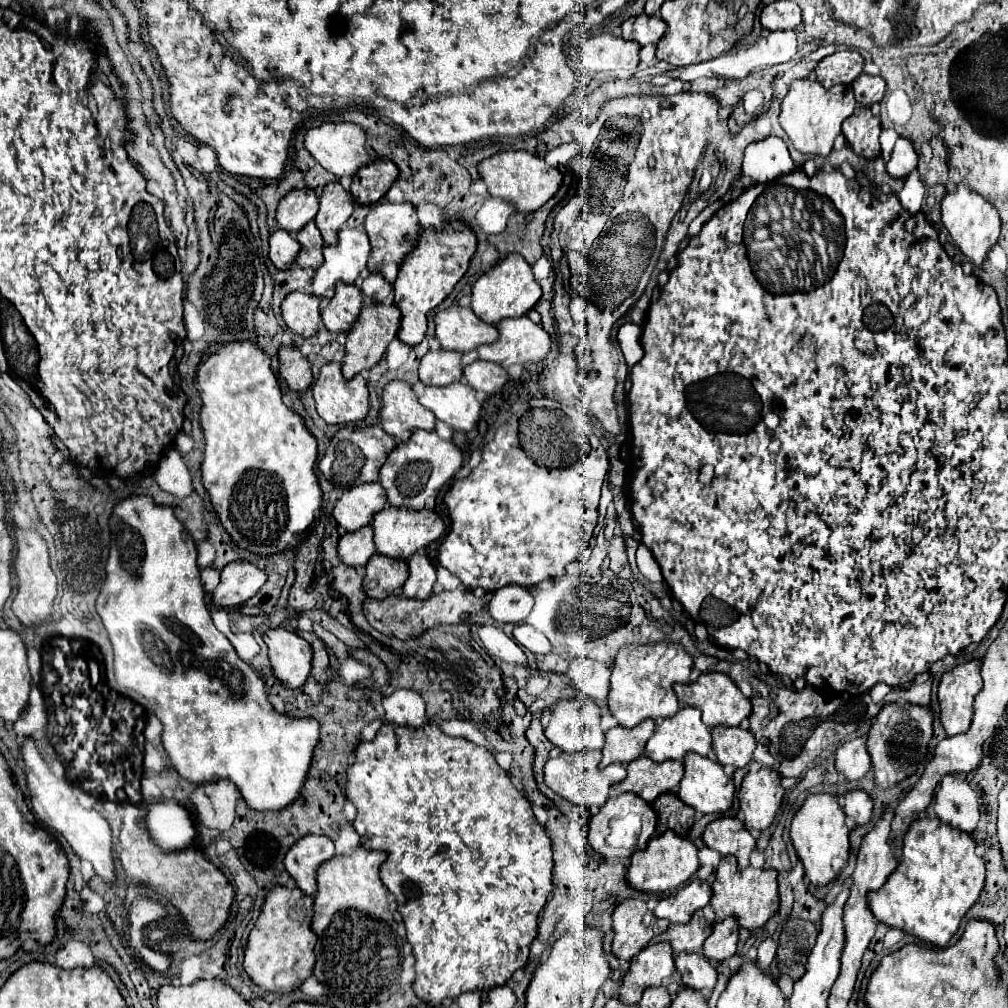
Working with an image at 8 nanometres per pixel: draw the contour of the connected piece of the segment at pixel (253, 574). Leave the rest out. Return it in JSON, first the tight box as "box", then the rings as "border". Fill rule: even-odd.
{"box":[212,559,266,607],"border":[[[242,559],[232,561],[222,569],[222,577],[212,593],[212,599],[222,607],[242,605],[260,591],[266,579],[266,571],[258,569],[254,563]]]}

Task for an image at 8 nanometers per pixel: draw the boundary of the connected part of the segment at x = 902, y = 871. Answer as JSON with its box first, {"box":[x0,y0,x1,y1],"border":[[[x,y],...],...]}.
{"box":[868,817,984,947],"border":[[[922,817],[912,821],[904,835],[902,861],[890,873],[888,881],[878,889],[870,891],[868,905],[874,917],[888,927],[898,927],[922,941],[928,941],[936,947],[946,947],[956,929],[960,927],[966,911],[978,901],[980,891],[984,887],[984,861],[974,853],[974,839],[966,831],[958,831],[936,817]]]}

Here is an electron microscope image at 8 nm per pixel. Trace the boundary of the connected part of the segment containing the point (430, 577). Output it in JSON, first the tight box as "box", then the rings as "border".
{"box":[402,553,436,599],"border":[[[418,553],[408,561],[410,577],[402,587],[402,593],[412,599],[428,599],[436,583],[436,569],[430,565],[426,553]]]}

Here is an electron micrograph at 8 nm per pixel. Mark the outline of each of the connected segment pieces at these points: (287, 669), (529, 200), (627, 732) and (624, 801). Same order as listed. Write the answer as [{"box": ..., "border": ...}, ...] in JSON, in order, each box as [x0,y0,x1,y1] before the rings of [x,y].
[{"box":[264,629,312,689],"border":[[[268,629],[264,633],[274,677],[288,689],[302,687],[310,675],[312,649],[308,641],[288,629]]]},{"box":[478,151,562,213],"border":[[[504,151],[484,159],[478,165],[480,179],[488,185],[488,193],[492,197],[500,197],[516,207],[520,213],[534,213],[548,199],[552,199],[562,183],[562,175],[558,169],[550,167],[542,157],[528,151]]]},{"box":[600,719,654,767],"border":[[[644,719],[632,729],[626,727],[612,727],[606,731],[604,747],[602,747],[602,761],[600,767],[608,767],[610,763],[630,763],[644,753],[644,745],[654,733],[654,719]]]},{"box":[588,793,656,859],"border":[[[622,793],[618,797],[610,797],[600,807],[600,813],[590,819],[588,841],[594,847],[594,851],[600,853],[602,857],[628,859],[634,851],[646,847],[654,831],[656,831],[656,813],[652,811],[652,805],[634,793]]]}]

